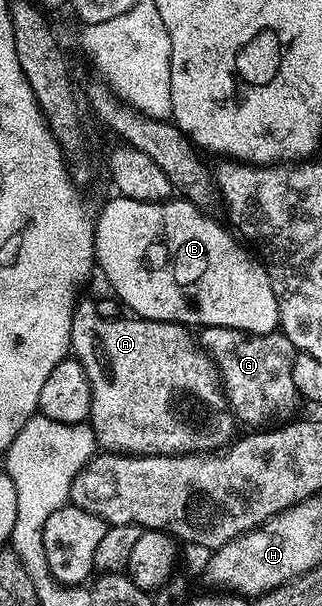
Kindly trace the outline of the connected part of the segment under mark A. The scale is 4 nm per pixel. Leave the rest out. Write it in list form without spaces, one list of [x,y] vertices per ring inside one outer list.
[[[77,299],[72,309],[70,322],[70,352],[71,355],[86,370],[88,387],[92,389],[92,406],[90,409],[90,423],[96,435],[97,445],[109,452],[123,452],[133,456],[182,456],[186,452],[211,452],[219,450],[233,439],[232,424],[234,425],[233,412],[225,400],[222,391],[222,381],[213,357],[201,348],[194,339],[193,334],[185,325],[170,321],[150,321],[139,318],[132,320],[107,320],[96,313],[96,304],[92,300]]]

